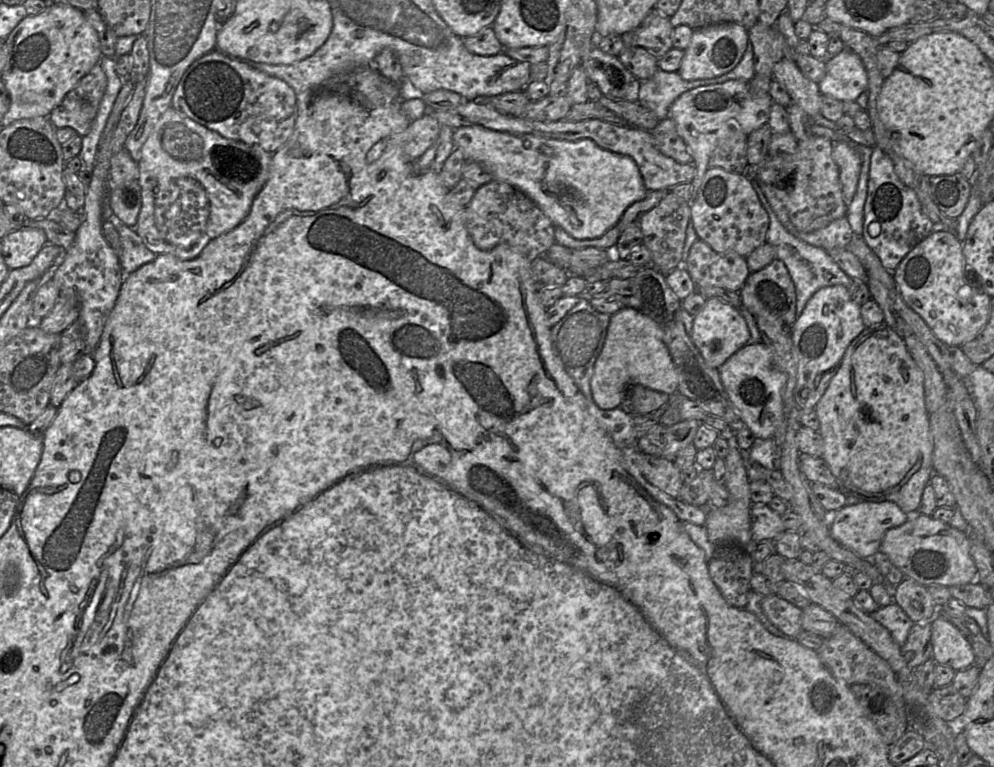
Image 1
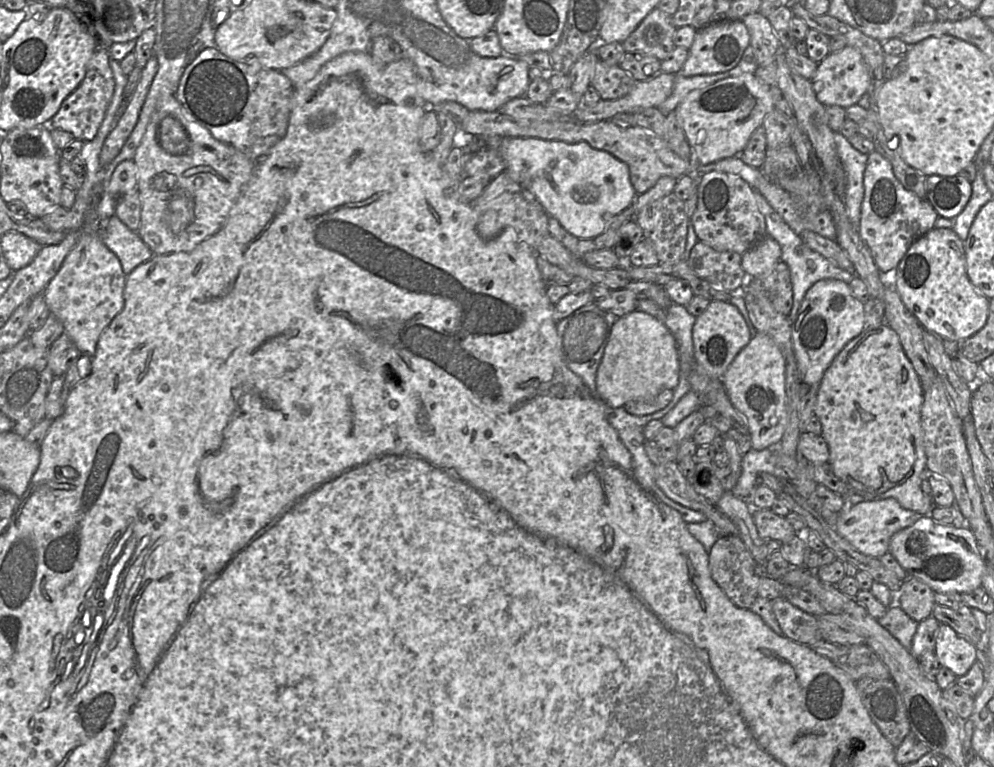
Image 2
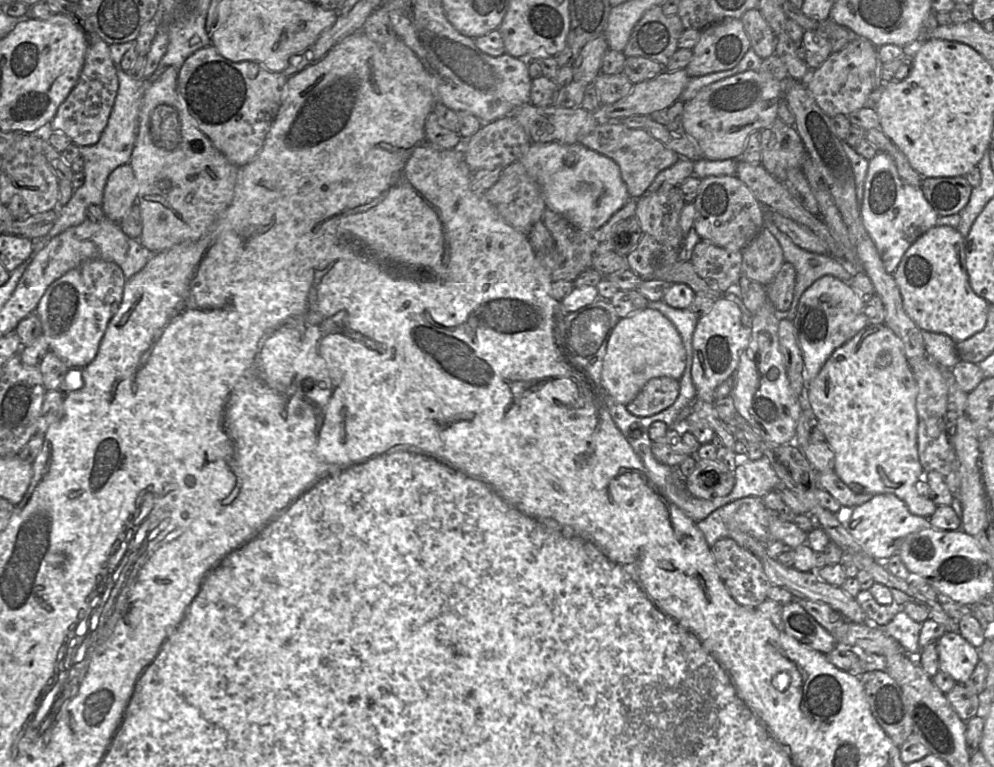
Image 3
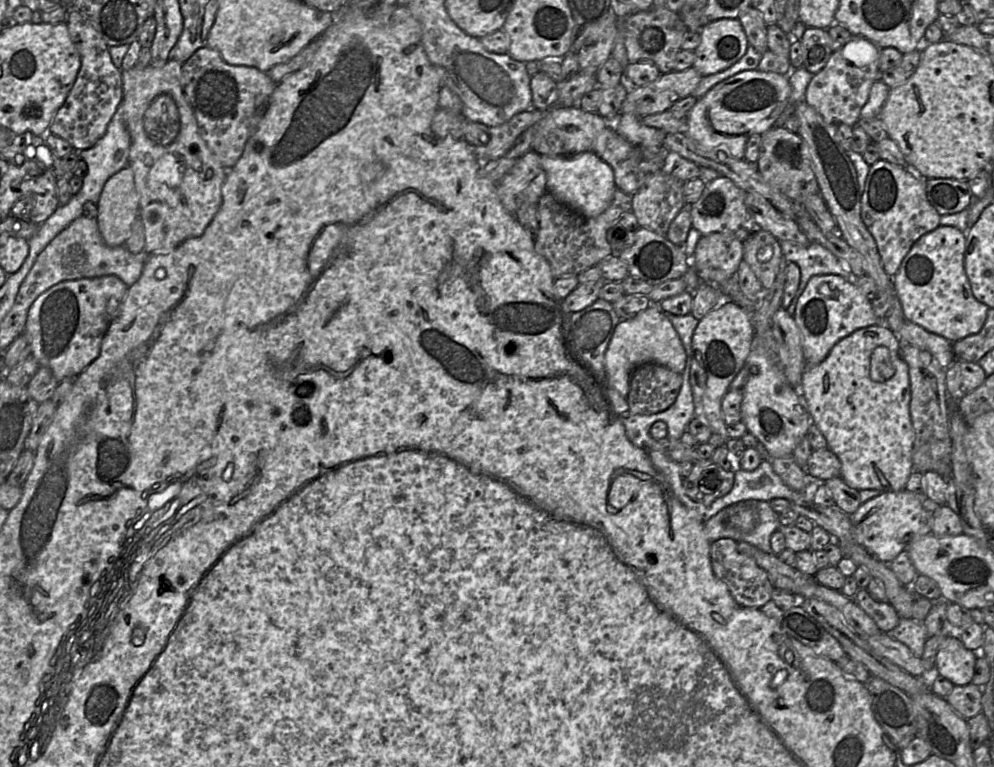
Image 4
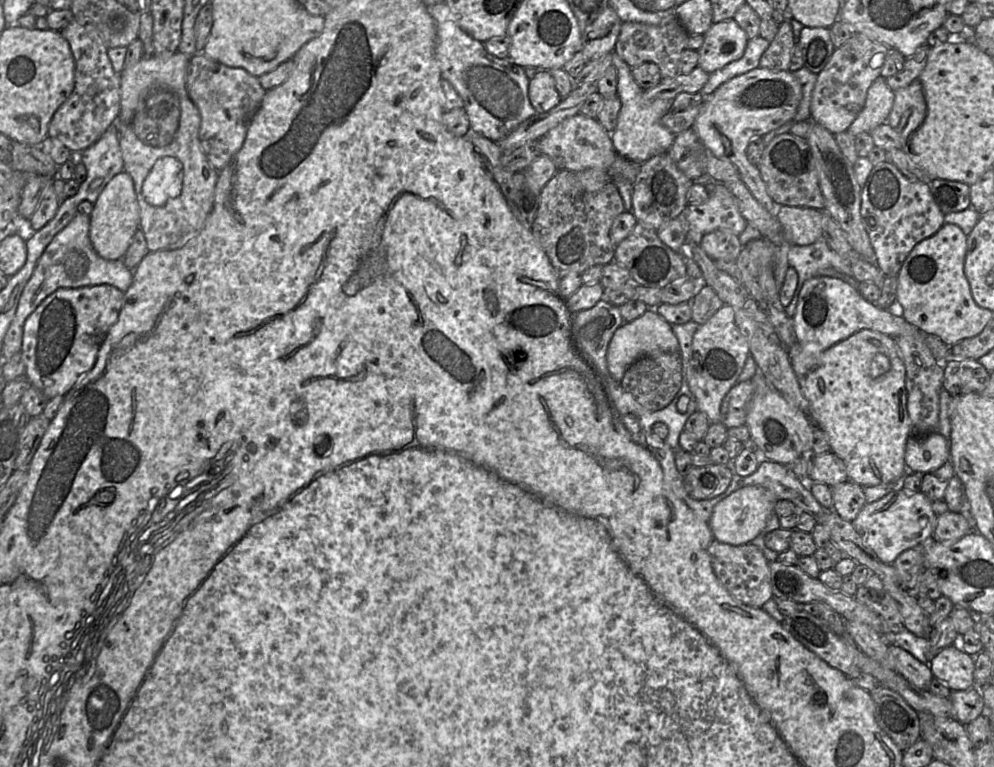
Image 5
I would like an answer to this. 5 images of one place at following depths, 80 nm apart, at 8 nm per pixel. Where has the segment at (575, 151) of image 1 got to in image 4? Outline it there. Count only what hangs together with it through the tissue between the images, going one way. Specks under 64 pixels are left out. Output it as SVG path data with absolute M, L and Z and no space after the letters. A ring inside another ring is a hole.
M593 151L569 157L541 155L540 163L546 173L546 190L558 202L588 218L600 215L611 204L617 189L613 169Z

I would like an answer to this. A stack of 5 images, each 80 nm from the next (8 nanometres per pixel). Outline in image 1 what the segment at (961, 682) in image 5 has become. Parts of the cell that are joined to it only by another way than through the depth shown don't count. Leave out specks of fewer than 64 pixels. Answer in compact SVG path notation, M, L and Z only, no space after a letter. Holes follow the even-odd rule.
M940 615L931 620L931 643L936 664L948 666L955 672L975 664L969 642L957 627Z

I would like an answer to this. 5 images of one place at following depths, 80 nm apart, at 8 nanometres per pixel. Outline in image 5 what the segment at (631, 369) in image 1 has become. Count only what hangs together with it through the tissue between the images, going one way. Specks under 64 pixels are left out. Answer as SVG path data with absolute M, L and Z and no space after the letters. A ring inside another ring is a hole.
M648 309L642 316L625 322L614 333L607 351L607 366L611 376L621 382L627 369L641 356L650 353L679 353L679 341L672 325L656 309Z

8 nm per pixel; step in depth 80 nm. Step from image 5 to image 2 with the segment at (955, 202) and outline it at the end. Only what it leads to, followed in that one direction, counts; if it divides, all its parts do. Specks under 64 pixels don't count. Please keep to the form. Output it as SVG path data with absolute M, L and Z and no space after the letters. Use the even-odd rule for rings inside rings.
M960 174L927 176L926 199L940 217L955 219L968 203L971 193L971 182Z

